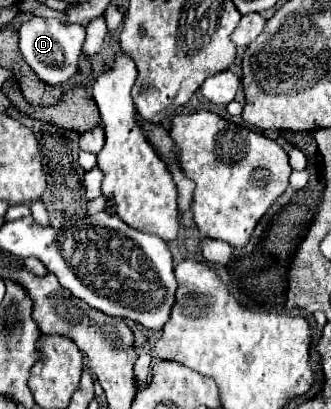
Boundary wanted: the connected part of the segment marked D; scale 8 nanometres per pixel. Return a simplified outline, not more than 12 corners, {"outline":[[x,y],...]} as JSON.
{"outline":[[31,17],[19,51],[39,81],[77,73],[85,27]]}

